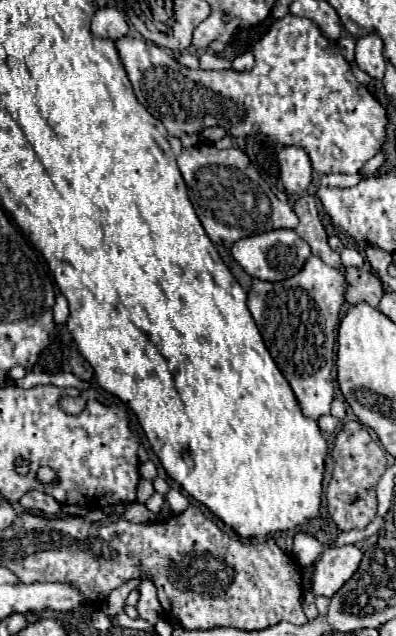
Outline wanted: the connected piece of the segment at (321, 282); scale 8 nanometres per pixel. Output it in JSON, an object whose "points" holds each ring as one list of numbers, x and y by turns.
{"points":[[310,256,292,278,280,282,254,278,248,292,248,310,258,324,264,344,290,382,302,414,312,420,330,414,330,404,334,400,332,348,340,324,340,310,346,302,346,290,348,282,342,270,328,268,318,256]]}

